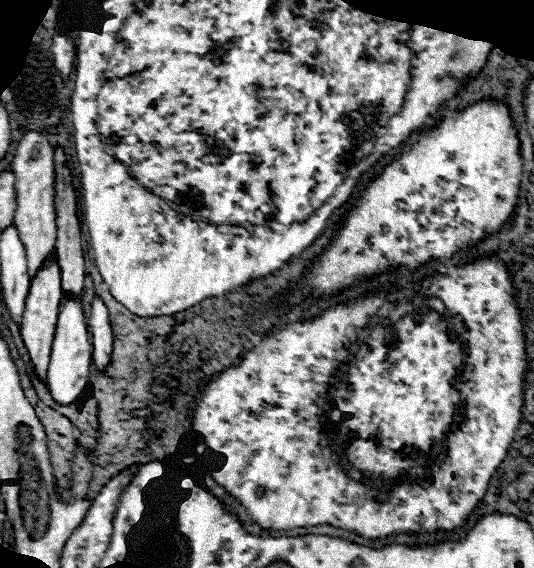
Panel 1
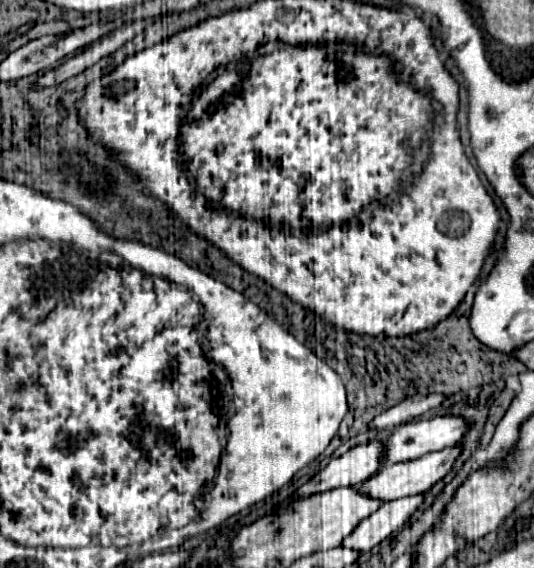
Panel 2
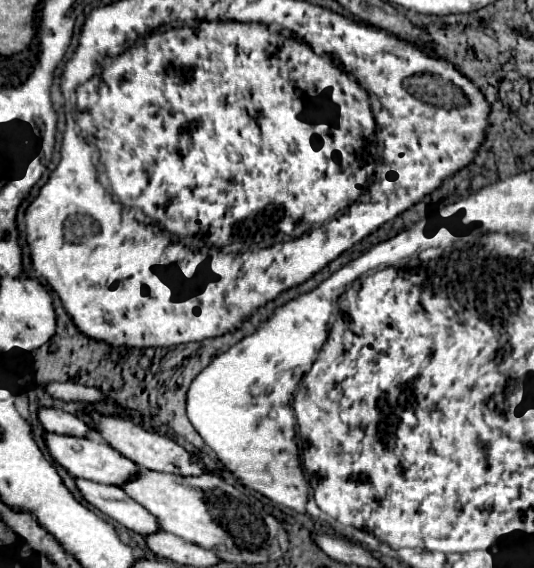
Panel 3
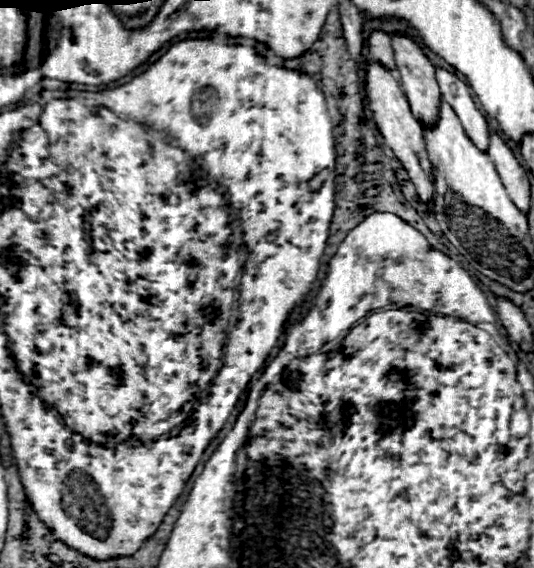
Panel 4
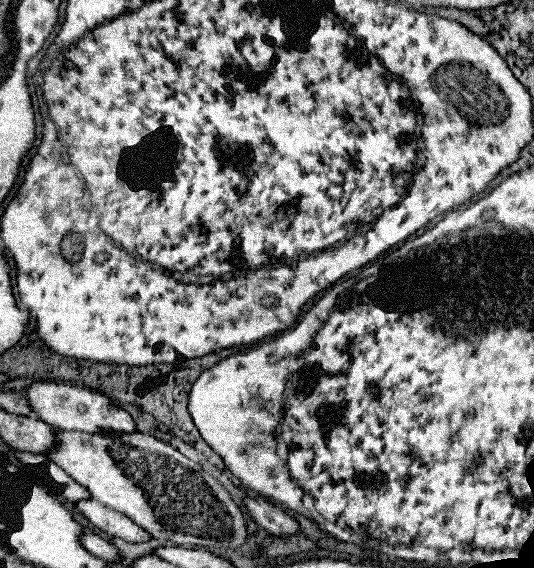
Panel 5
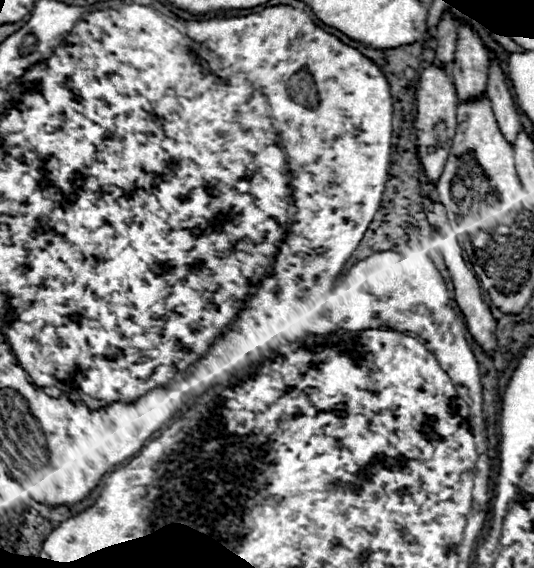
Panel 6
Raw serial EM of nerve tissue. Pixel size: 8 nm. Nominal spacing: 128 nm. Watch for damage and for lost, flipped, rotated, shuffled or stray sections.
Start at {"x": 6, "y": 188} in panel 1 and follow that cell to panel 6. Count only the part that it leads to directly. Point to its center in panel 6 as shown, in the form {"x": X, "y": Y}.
{"x": 529, "y": 159}

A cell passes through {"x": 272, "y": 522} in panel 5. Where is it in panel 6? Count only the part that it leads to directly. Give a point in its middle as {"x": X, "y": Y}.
{"x": 480, "y": 318}

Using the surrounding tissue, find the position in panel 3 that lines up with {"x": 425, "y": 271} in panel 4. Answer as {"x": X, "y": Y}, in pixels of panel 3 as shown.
{"x": 244, "y": 445}

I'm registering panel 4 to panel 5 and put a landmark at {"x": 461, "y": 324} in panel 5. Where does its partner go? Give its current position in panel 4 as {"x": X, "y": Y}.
{"x": 322, "y": 485}

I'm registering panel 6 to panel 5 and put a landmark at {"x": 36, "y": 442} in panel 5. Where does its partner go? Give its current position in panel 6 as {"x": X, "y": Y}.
{"x": 479, "y": 112}

